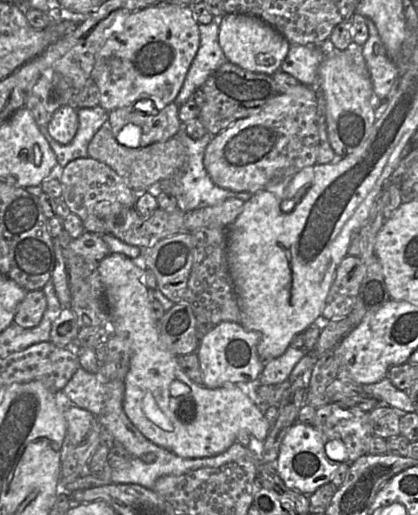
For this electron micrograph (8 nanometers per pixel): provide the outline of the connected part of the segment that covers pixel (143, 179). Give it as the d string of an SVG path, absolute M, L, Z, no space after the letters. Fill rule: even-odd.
M109 122L103 124L95 133L88 145L87 153L88 157L114 170L135 193L153 191L153 186L160 180L176 178L183 171L187 162L186 148L177 137L144 147L131 148L118 142Z

